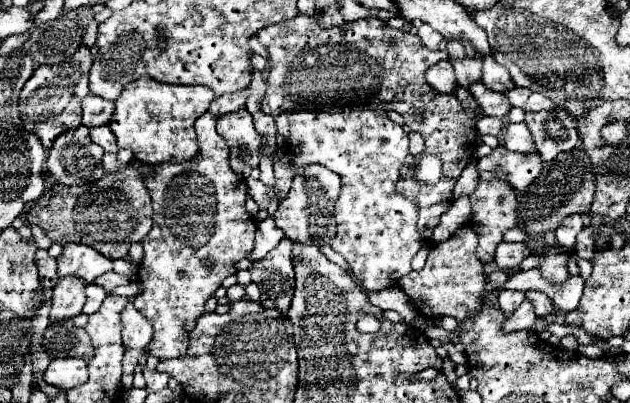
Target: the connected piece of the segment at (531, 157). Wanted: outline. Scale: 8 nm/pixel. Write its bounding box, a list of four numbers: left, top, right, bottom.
[477,147,543,191]

